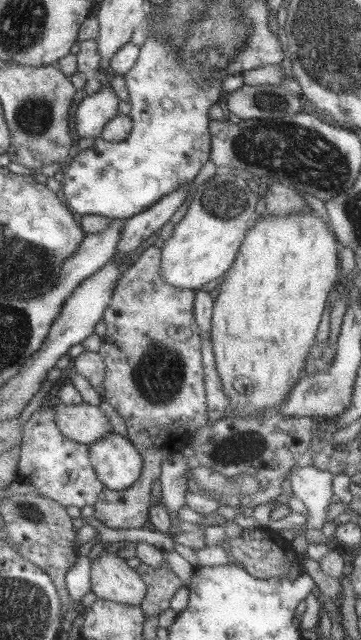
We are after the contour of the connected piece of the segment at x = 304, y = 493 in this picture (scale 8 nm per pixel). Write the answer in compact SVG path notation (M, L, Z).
M315 465L292 467L288 474L293 496L307 509L305 528L320 530L331 502L331 478L333 475Z

